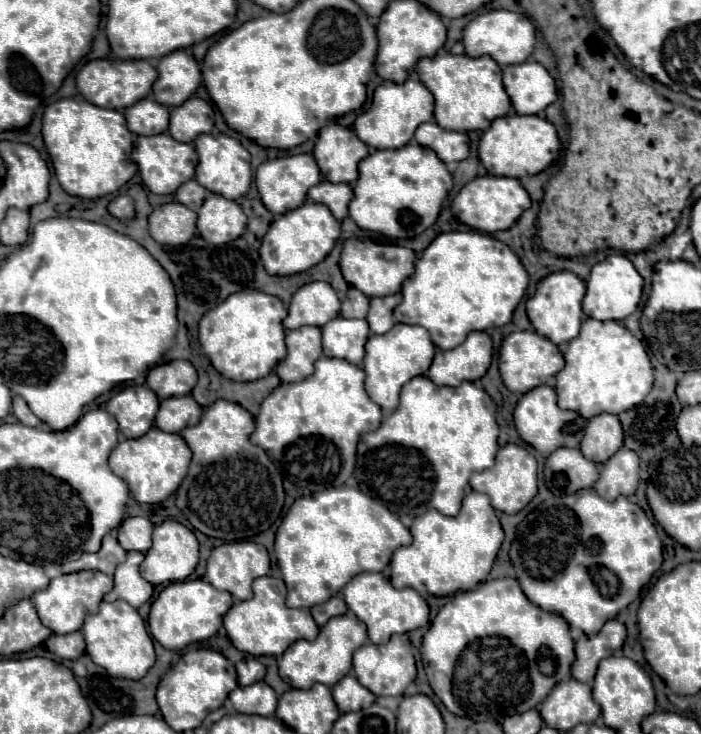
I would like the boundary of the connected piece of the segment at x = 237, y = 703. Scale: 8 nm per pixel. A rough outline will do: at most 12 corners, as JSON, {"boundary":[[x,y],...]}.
{"boundary":[[265,682],[237,686],[237,712],[273,716],[277,694]]}

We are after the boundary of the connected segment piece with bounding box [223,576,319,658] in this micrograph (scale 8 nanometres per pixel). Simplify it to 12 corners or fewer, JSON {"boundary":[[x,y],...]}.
{"boundary":[[253,582],[223,624],[233,646],[279,658],[299,638],[315,640],[311,612],[285,606],[285,582]]}

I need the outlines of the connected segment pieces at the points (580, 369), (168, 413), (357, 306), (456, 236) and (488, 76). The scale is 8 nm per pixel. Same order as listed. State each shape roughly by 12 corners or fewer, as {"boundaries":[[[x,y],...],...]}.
{"boundaries":[[[587,318],[557,374],[563,410],[621,414],[653,366],[621,322]],[[193,396],[161,402],[155,424],[179,432],[199,422],[203,408]],[[351,286],[341,304],[343,318],[365,318],[369,298]],[[439,234],[397,322],[451,350],[507,324],[529,276],[503,242]],[[437,54],[415,72],[443,130],[487,130],[511,100],[493,58]]]}

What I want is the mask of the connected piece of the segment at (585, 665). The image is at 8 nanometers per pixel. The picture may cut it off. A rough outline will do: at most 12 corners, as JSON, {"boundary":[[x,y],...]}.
{"boundary":[[607,620],[575,644],[573,676],[591,684],[599,660],[621,650],[627,630]]}

